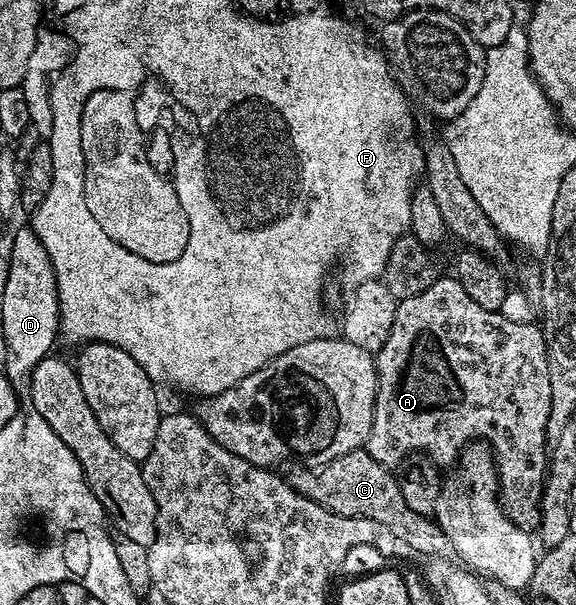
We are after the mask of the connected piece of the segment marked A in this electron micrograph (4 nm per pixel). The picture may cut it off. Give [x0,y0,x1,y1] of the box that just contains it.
[365,277,551,531]

